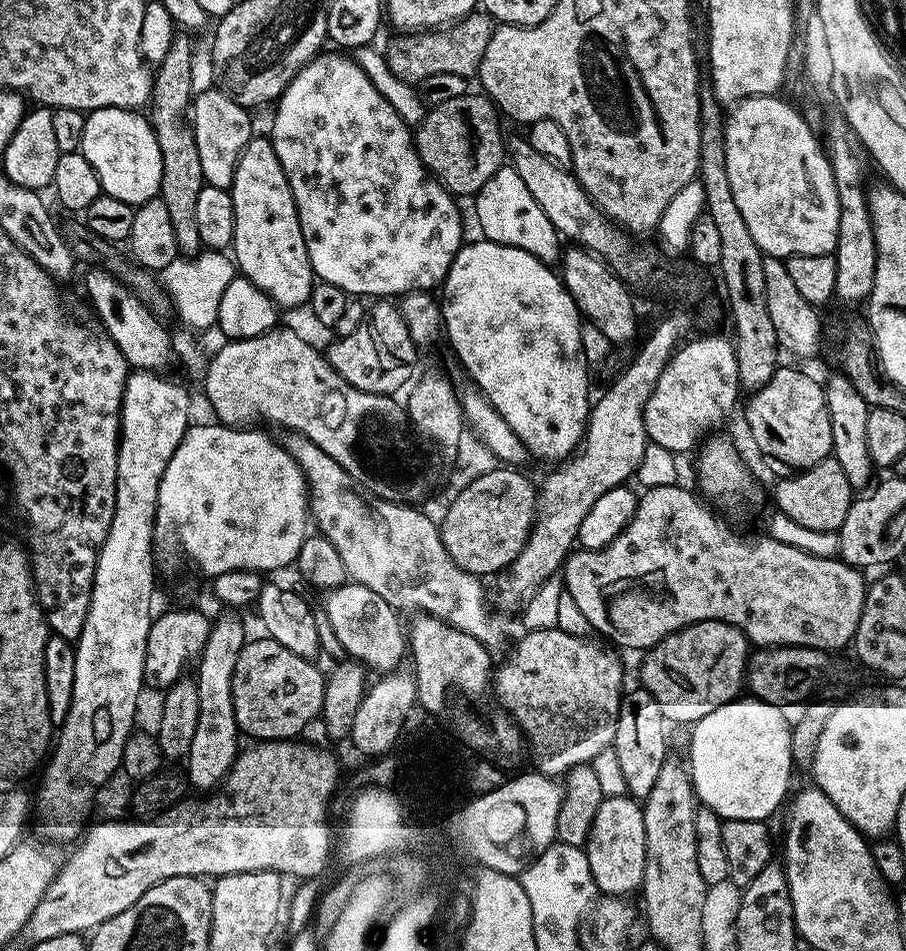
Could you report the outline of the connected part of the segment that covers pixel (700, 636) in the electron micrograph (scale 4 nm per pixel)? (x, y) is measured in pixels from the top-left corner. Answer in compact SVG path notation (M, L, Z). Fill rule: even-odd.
M703 620L670 633L647 649L640 664L639 683L654 694L654 702L662 706L665 720L673 725L691 726L706 718L710 710L718 710L718 706L729 704L741 695L749 655L750 645L742 630L721 620Z

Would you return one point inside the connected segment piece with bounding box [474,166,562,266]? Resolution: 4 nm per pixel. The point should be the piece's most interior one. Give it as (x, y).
(506, 211)

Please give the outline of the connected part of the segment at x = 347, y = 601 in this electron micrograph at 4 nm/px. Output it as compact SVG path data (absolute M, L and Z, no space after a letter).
M355 582L339 584L325 596L328 596L324 600L324 608L328 611L326 622L334 630L334 638L338 638L353 661L369 669L377 668L380 674L401 667L400 659L406 656L406 632L402 624L400 628L397 609L389 606L386 598L378 598L374 590Z

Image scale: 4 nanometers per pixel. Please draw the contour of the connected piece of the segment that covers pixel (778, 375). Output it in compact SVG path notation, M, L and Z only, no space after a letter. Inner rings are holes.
M777 367L776 373L757 392L747 397L748 409L744 416L748 419L748 432L756 439L756 448L764 455L764 464L772 472L777 472L780 478L805 472L818 462L833 455L830 416L827 412L824 385L820 380L799 372L796 368Z

